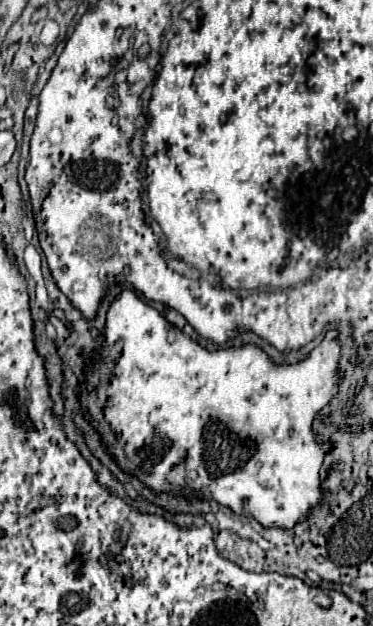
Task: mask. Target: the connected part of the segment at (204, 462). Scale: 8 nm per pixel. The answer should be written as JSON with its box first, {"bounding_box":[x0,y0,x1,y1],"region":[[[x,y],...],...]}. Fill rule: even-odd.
{"bounding_box":[92,289,342,529],"region":[[[122,289],[118,293],[118,297],[110,303],[108,313],[106,313],[106,323],[104,323],[104,341],[100,351],[104,349],[112,349],[116,343],[122,343],[122,351],[114,363],[114,367],[110,369],[110,381],[106,385],[100,385],[92,391],[92,397],[96,399],[96,405],[102,409],[102,419],[108,425],[110,433],[116,435],[118,439],[118,455],[114,455],[118,461],[118,467],[132,475],[138,477],[148,489],[152,489],[154,493],[162,495],[168,491],[176,491],[180,487],[180,479],[174,477],[182,477],[184,479],[184,487],[194,489],[196,493],[184,493],[186,497],[204,497],[206,501],[216,501],[224,507],[228,507],[234,515],[250,515],[254,517],[262,527],[274,527],[274,529],[292,529],[294,525],[302,523],[308,519],[310,511],[320,505],[324,501],[324,489],[322,489],[322,479],[320,479],[320,469],[324,463],[324,457],[334,449],[332,441],[318,441],[314,431],[312,431],[312,423],[318,415],[318,411],[322,411],[326,405],[330,405],[330,401],[336,395],[336,385],[340,385],[340,355],[342,355],[342,347],[338,341],[338,329],[330,329],[328,335],[324,337],[324,341],[314,347],[310,351],[310,355],[304,361],[292,363],[292,365],[278,365],[274,363],[264,349],[260,349],[254,343],[242,345],[242,347],[228,347],[228,349],[216,349],[216,351],[208,351],[206,347],[202,347],[200,343],[196,343],[194,339],[190,339],[188,335],[184,335],[180,329],[176,329],[172,323],[168,323],[160,311],[156,311],[154,307],[150,307],[148,303],[144,303],[134,291],[130,289]],[[168,477],[172,477],[174,481],[170,483]]]}

